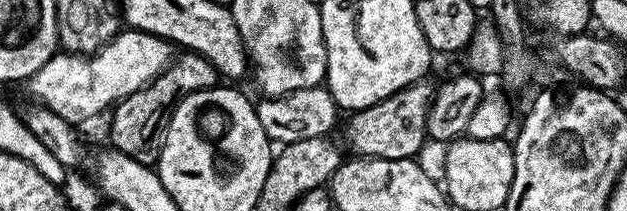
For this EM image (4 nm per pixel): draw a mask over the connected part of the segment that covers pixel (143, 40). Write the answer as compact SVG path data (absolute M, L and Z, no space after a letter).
M125 28L106 46L88 56L68 52L54 54L47 64L43 64L43 68L39 68L39 72L28 79L27 87L38 98L36 101L40 105L63 116L63 120L82 124L105 109L106 113L122 98L143 89L148 82L154 82L169 67L174 54L174 47L165 39L142 30Z

